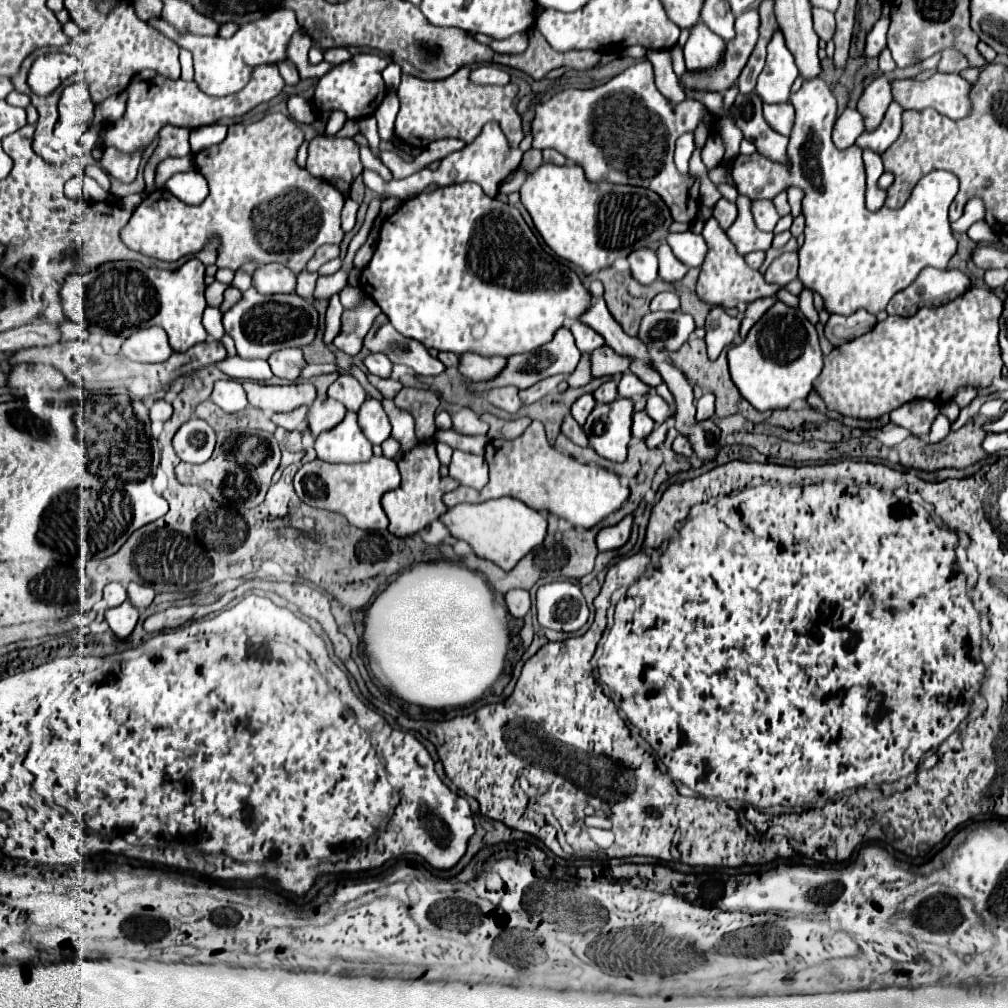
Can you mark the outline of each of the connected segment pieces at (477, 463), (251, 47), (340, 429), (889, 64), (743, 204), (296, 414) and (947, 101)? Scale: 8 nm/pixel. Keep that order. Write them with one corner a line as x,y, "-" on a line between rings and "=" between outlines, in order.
454,450
448,474
456,482
460,482
462,486
470,486
470,488
480,490
488,482
488,464
482,456
=
278,10
278,12
272,12
266,18
260,18
260,20
250,22
250,24
244,24
228,40
226,38
220,38
220,36
196,36
196,34
184,34
184,36
180,36
178,32
172,30
172,26
168,22
164,22
160,18
150,20
150,24
156,26
168,38
172,38
180,48
186,48
186,50
192,52
192,58
194,58
194,80
200,86
200,90
206,92
206,94
210,94
210,96
234,94
234,92
238,92
238,90
242,90
246,86
246,82
250,80
250,74
252,74
252,68
254,66
258,66
258,64
276,64
276,62
286,60
286,46
288,46
292,34
300,30
300,26
296,22
296,14
292,10
=
348,412
340,424
316,436
314,450
322,462
368,462
372,458
372,444
362,434
356,412
=
884,48
884,50
880,52
878,68
880,68
880,72
890,72
890,70
894,70
894,68
896,68
896,62
892,60
892,56
890,56
890,50
888,50
888,48
=
747,196
736,198
738,218
736,222
726,230
730,242
740,250
740,254
748,254
753,251
767,251
772,244
773,232
760,232
750,216
750,200
=
300,406
296,410
290,410
290,412
282,412
282,414
274,414
272,416
272,422
276,426
282,426
286,430
296,430
304,420
306,420
306,406
=
936,72
924,82
919,82
915,78
892,82
892,98
906,110
908,108
914,108
914,110
934,108
936,112
958,120
958,118
968,116
970,112
970,100
968,100
970,86
972,84
960,78
959,74
948,75

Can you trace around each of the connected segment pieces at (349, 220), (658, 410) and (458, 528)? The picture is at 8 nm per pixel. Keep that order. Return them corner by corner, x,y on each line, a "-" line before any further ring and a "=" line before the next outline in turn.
346,198
344,210
342,210
342,230
350,232
356,224
356,212
358,212
358,204
352,198
=
652,388
650,390
650,396
648,396
648,404
646,404
646,414
656,422
656,424
662,424
666,422
668,418
674,416
674,408
670,404
664,402
664,398
660,398
656,394
656,390
=
508,496
480,504
458,504
446,510
440,516
440,522
444,522
454,538
468,542
478,558
486,558
498,564
502,570
512,570
518,560
540,546
546,536
546,518
528,508
524,502

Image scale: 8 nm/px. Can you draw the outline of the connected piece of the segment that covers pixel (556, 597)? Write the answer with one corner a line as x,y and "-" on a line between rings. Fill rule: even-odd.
550,582
536,592
536,614
542,628
576,632
588,620
588,606
578,584

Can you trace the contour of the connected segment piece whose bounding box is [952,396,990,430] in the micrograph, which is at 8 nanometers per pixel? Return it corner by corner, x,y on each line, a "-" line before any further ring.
978,396
978,398
974,398
974,400
972,400
972,404
970,404
970,406
962,408
962,410
960,410
958,420
952,424
952,430
958,430
958,428
962,428
968,420
972,420
972,418
978,414
980,406
982,406
986,400
990,400
990,396

